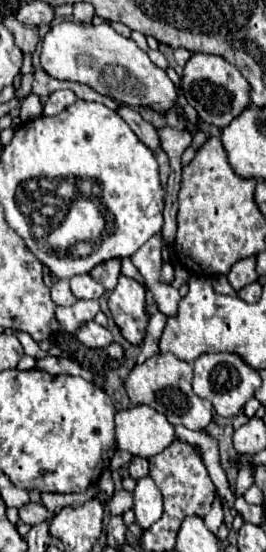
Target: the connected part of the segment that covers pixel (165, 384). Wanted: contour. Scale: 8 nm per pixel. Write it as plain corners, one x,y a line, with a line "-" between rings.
159,354
155,358
145,360
145,364
135,366
129,372
125,382
127,394
135,404
147,404
157,412
165,414
171,424
183,424
189,430
203,430
213,418
213,406
205,398
199,398
191,386
193,366
189,362
177,360
173,354

